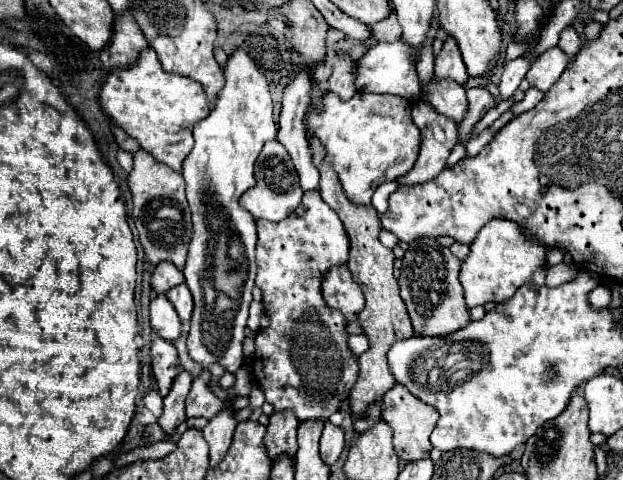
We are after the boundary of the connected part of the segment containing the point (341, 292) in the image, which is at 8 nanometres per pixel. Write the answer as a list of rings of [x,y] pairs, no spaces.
[[[345,264],[335,266],[323,276],[323,300],[329,308],[339,310],[347,318],[347,322],[357,320],[359,312],[365,306],[363,292]]]

